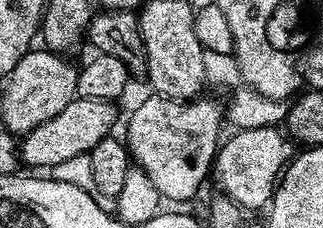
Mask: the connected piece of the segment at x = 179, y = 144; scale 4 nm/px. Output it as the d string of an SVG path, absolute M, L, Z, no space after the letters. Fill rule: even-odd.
M158 94L148 95L148 100L143 100L135 108L135 113L131 116L131 121L127 124L127 136L125 143L133 157L134 163L140 168L144 168L153 178L153 186L157 186L160 197L167 200L187 200L191 196L191 184L183 180L183 172L191 168L191 164L214 163L214 158L218 152L218 145L221 138L219 130L221 122L224 123L225 112L215 100L203 100L196 98L190 103L181 100L168 100L166 96Z

